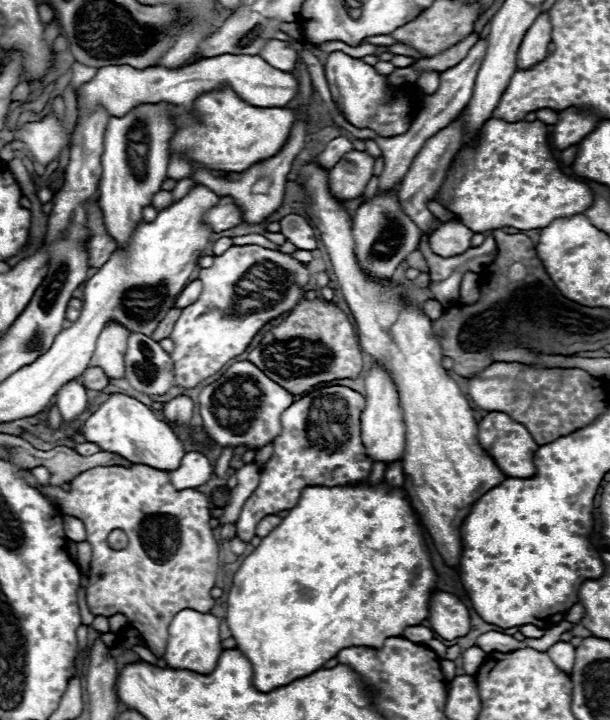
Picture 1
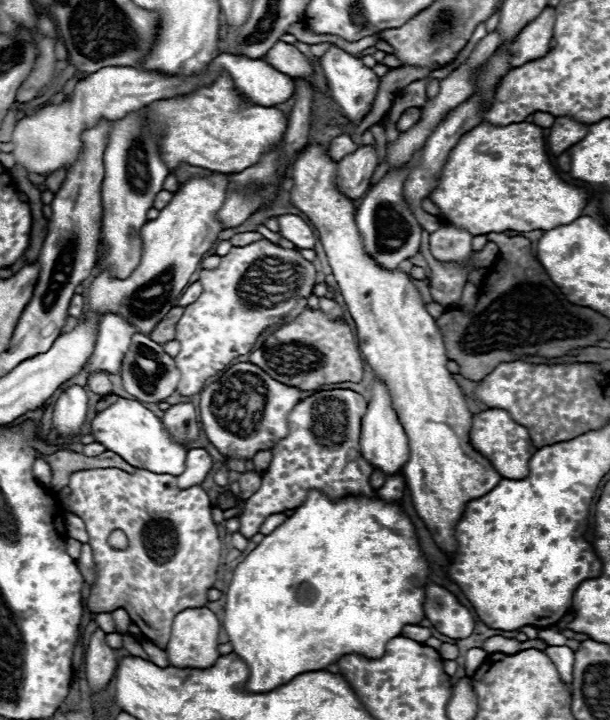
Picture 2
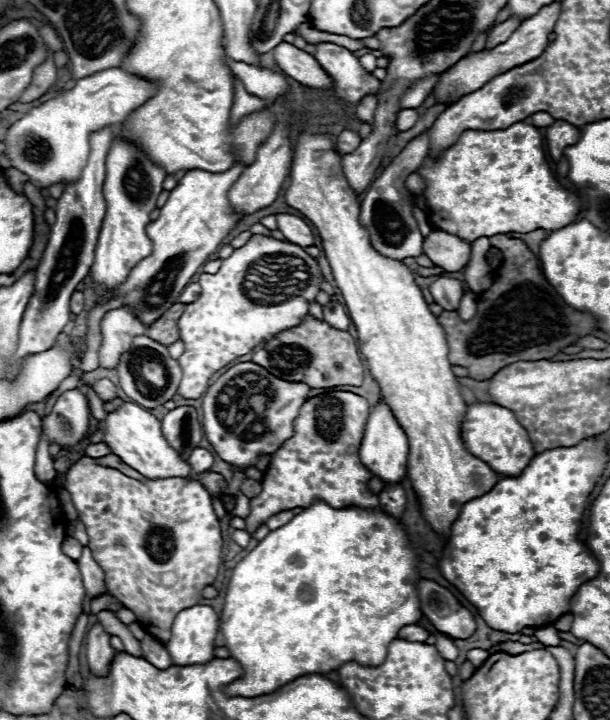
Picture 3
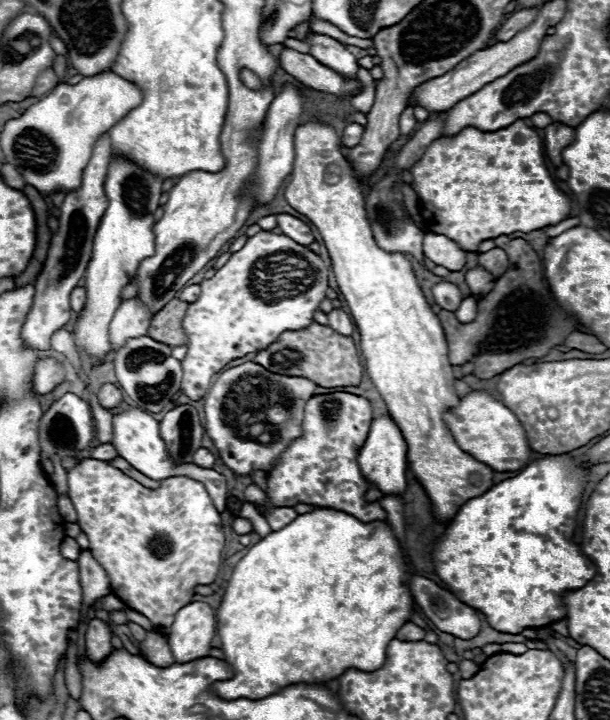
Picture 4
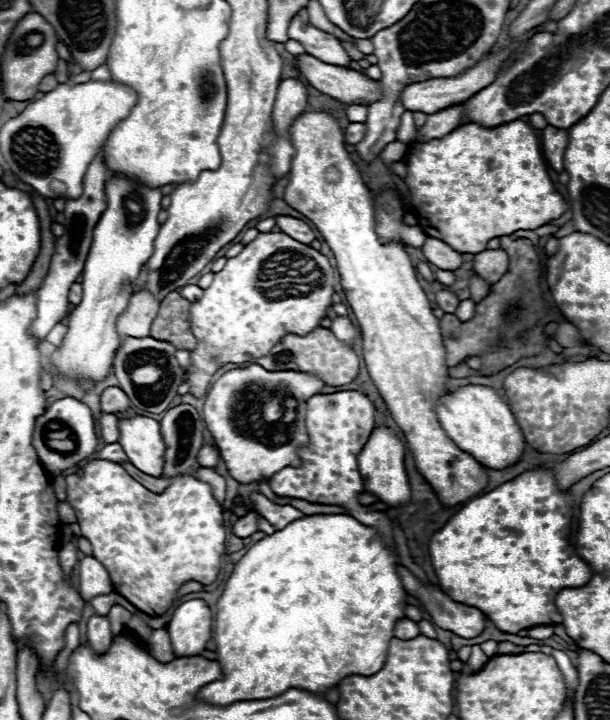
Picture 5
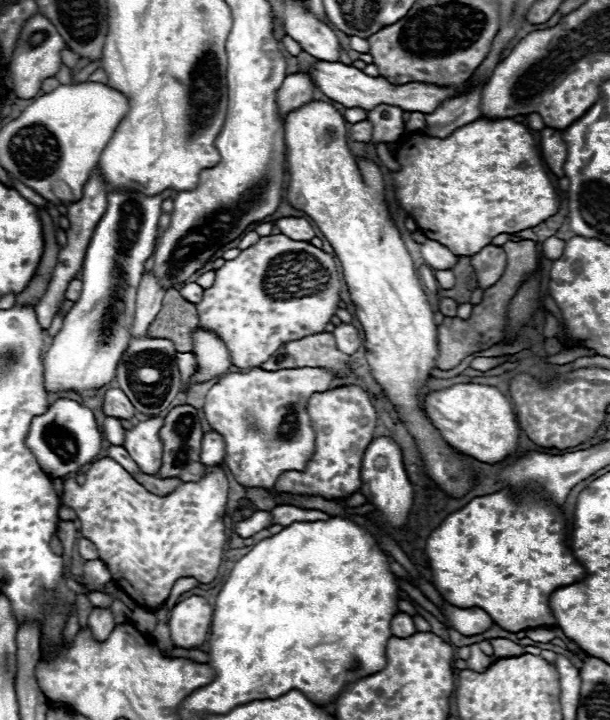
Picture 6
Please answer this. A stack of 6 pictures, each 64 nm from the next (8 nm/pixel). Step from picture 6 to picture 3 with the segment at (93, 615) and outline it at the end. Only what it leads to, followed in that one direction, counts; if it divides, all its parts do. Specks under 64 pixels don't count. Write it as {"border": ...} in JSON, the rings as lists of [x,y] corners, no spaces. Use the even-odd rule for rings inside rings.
{"border":[[[94,624],[86,634],[86,658],[96,676],[106,676],[116,650],[110,646],[110,634],[102,624]]]}

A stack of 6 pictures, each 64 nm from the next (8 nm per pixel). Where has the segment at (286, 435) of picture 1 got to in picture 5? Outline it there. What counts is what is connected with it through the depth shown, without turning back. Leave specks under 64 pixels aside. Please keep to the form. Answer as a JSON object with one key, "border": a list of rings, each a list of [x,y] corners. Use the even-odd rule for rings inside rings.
{"border":[[[342,390],[334,394],[314,394],[306,402],[306,428],[310,434],[310,444],[300,450],[302,466],[282,468],[270,480],[270,488],[278,496],[300,498],[308,502],[344,506],[350,514],[364,526],[376,528],[388,546],[394,548],[392,522],[384,512],[374,512],[358,504],[356,496],[364,490],[362,476],[358,472],[358,454],[368,442],[376,426],[376,408],[366,394],[358,390]]]}

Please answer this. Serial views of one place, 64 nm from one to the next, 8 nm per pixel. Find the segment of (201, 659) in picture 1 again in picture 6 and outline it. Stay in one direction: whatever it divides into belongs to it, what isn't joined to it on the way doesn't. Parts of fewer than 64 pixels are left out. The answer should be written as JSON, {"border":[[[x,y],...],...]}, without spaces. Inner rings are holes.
{"border":[[[202,596],[178,602],[170,614],[170,638],[176,646],[198,648],[204,644],[212,622],[212,604]]]}

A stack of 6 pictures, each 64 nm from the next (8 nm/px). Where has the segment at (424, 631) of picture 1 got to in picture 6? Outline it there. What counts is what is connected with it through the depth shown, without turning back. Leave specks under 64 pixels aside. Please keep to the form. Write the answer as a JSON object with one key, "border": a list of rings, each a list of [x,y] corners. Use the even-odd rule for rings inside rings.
{"border":[[[398,612],[394,618],[392,618],[392,634],[394,636],[400,636],[400,638],[406,638],[410,634],[416,632],[416,626],[414,626],[414,620],[412,616],[404,614],[404,612]]]}

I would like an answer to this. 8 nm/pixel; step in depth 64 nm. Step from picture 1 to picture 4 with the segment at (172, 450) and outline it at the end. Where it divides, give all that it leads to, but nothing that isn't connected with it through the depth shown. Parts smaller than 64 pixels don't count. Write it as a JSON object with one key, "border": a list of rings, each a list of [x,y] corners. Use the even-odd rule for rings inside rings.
{"border":[[[130,408],[130,410],[122,412],[122,414],[116,414],[112,424],[114,424],[114,440],[112,440],[112,444],[118,448],[120,456],[126,462],[130,462],[136,470],[142,470],[142,474],[146,474],[148,478],[154,478],[154,480],[164,480],[164,478],[170,478],[170,476],[190,476],[190,478],[202,482],[206,486],[210,498],[214,500],[214,506],[218,506],[220,512],[224,510],[226,492],[224,492],[222,482],[226,482],[226,478],[222,474],[218,474],[216,470],[212,470],[212,468],[200,468],[200,466],[192,466],[192,464],[190,466],[174,466],[174,462],[168,456],[166,444],[164,444],[164,440],[160,436],[158,420],[154,420],[148,412],[138,410],[138,408]]]}

